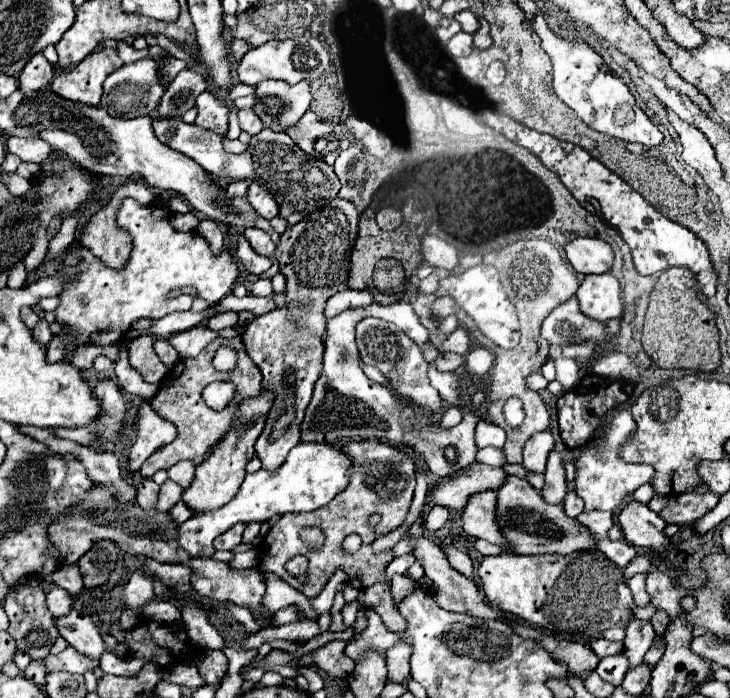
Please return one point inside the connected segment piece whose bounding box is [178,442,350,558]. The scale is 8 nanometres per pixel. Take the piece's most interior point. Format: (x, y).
(313, 474)

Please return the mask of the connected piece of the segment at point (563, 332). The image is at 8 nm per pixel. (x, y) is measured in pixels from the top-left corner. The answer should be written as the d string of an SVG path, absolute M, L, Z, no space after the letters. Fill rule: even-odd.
M576 298L560 304L554 312L550 312L550 316L546 316L546 320L542 322L542 336L550 344L558 346L580 344L588 340L602 346L606 344L606 338L610 338L606 324L582 314Z

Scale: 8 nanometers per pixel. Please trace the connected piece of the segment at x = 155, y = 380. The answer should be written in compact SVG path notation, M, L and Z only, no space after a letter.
M142 334L136 340L132 340L128 354L130 354L130 364L142 374L146 382L158 386L166 378L170 368L166 368L166 364L154 352L154 338L150 334Z

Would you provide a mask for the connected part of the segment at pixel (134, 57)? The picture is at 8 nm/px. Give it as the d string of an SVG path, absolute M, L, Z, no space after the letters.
M118 41L117 52L124 64L133 63L148 56L148 49L136 50L133 46L125 45L123 41Z

